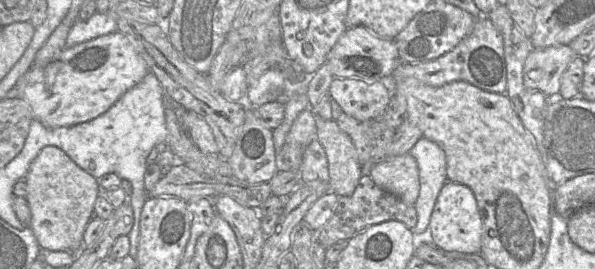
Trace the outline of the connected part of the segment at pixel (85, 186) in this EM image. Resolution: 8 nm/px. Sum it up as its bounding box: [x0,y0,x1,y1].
[25,146,129,253]

